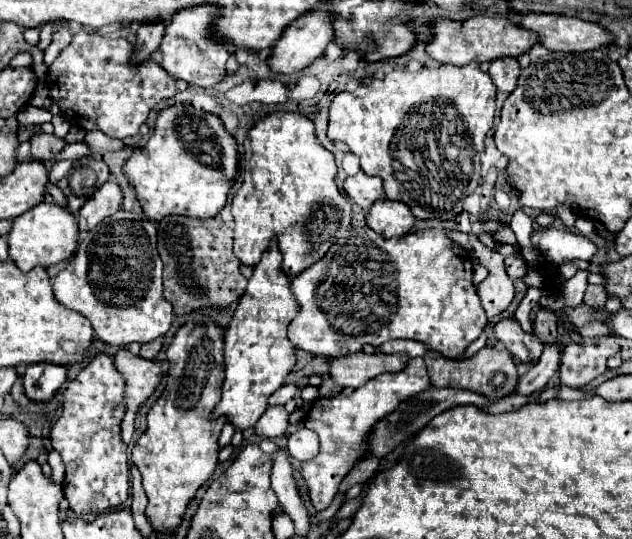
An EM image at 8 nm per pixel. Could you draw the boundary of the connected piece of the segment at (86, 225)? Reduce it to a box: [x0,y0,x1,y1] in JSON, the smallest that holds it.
[78,181,124,233]

